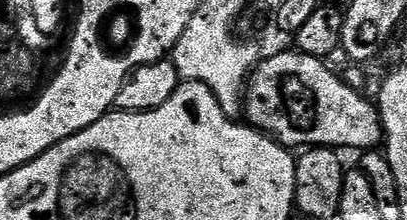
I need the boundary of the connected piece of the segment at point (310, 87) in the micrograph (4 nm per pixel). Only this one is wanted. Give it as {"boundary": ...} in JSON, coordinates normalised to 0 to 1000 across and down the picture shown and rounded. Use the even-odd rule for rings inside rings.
{"boundary":[[[713,236],[649,255],[627,300],[602,409],[604,545],[708,668],[929,682],[943,655],[929,473],[889,441],[897,432],[823,336],[796,264]]]}

